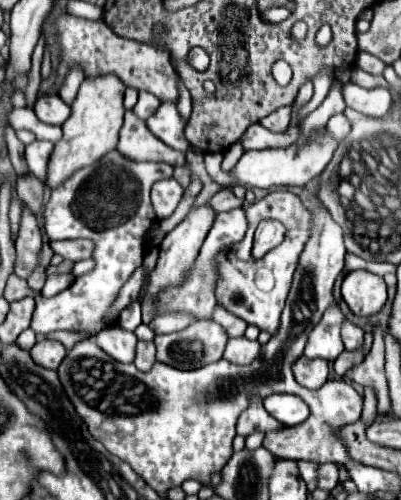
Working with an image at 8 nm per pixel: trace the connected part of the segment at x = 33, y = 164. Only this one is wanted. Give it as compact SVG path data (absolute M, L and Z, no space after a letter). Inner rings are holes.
M35 140L25 148L25 160L29 164L29 170L41 182L47 182L47 164L49 164L51 152L53 152L53 144L41 142L41 140Z

